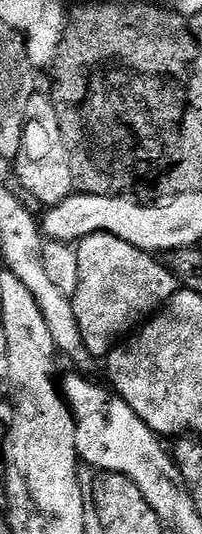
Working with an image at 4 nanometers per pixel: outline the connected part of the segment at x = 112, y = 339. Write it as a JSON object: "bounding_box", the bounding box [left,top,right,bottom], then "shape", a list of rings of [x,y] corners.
{"bounding_box":[72,233,180,357],"shape":[[[93,233],[79,239],[76,252],[80,284],[72,295],[72,304],[91,357],[107,357],[118,342],[157,313],[180,289],[178,278],[163,261],[111,233]]]}

